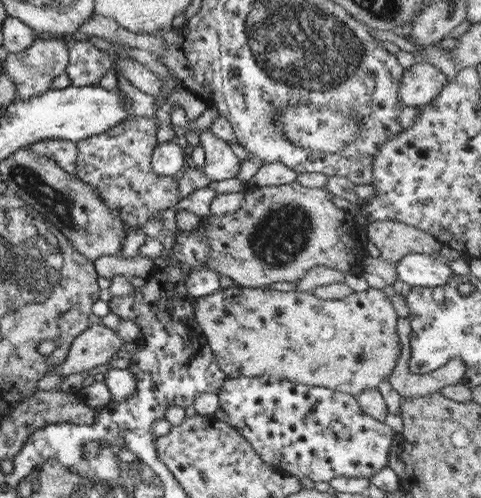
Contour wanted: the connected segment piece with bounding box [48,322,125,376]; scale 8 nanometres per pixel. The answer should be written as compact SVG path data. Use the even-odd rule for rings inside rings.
M101 322L93 324L71 341L66 360L48 374L67 376L89 371L115 358L115 354L123 348L123 344L125 341L117 335L115 329L105 327Z

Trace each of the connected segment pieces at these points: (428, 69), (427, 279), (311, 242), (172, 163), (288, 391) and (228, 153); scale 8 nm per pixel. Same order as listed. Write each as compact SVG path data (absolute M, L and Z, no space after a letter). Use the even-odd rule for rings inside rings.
M413 63L403 69L397 98L403 106L422 107L439 95L446 81L445 75L431 63Z
M410 254L395 264L397 279L409 286L434 287L445 284L454 272L441 258L432 254Z
M295 181L279 186L246 186L243 204L241 204L235 212L219 216L209 214L209 217L207 217L207 225L205 225L205 242L207 242L209 253L207 253L207 261L200 267L209 268L209 270L216 272L219 276L227 276L227 278L231 278L231 280L237 283L238 286L247 288L269 286L272 282L277 281L297 282L297 279L301 278L301 275L305 274L305 272L314 266L327 266L331 269L341 270L341 272L350 272L350 268L352 267L353 262L355 262L355 257L353 255L355 254L356 249L358 249L357 224L354 221L352 214L344 212L343 209L337 208L337 206L331 202L331 197L332 195L326 188L307 188L299 185Z
M167 141L157 144L151 153L150 168L161 176L177 176L188 164L189 148L185 144Z
M274 375L238 377L225 380L216 393L219 408L226 415L228 426L243 436L257 456L271 466L279 466L286 474L329 482L331 477L345 476L369 479L387 465L394 432L384 422L365 416L355 397L319 386L304 386Z
M211 128L199 132L199 145L204 152L203 170L200 172L207 176L211 182L229 180L237 175L240 161L224 140L215 138Z

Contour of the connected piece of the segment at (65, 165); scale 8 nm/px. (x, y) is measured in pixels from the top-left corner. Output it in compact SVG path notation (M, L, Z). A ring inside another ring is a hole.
M39 140L31 145L30 152L37 157L47 158L67 173L74 174L74 163L78 154L77 143L67 140Z

